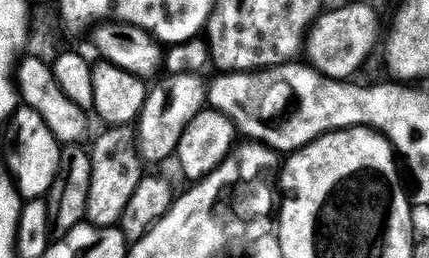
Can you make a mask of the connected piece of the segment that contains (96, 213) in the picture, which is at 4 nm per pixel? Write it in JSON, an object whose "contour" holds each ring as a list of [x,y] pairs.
{"contour":[[[134,125],[108,127],[104,131],[91,148],[91,180],[86,221],[93,226],[112,229],[122,221],[125,205],[140,186],[141,179],[145,177],[145,170],[143,170],[145,163],[138,142],[138,131]]]}

